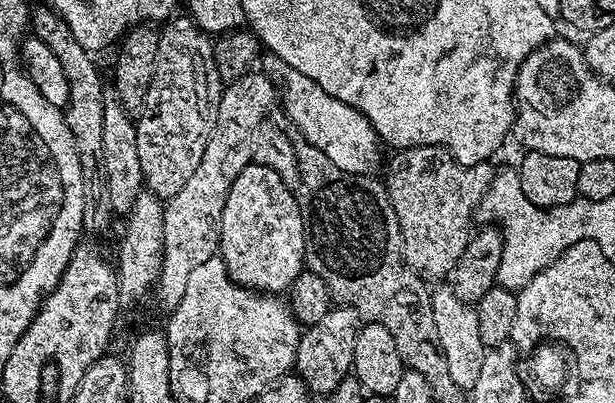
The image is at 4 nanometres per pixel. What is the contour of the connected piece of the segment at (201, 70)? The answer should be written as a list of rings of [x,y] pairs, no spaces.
[[[179,16],[168,20],[159,33],[156,70],[135,121],[137,159],[141,159],[143,183],[146,192],[154,193],[160,199],[169,199],[173,195],[177,195],[177,191],[181,191],[181,187],[185,187],[185,183],[189,183],[189,175],[193,175],[193,171],[197,171],[197,163],[201,163],[201,155],[205,155],[209,135],[215,126],[219,106],[218,96],[214,92],[211,94],[211,85],[220,84],[219,72],[213,59],[215,46],[212,38],[204,33],[190,17]]]

